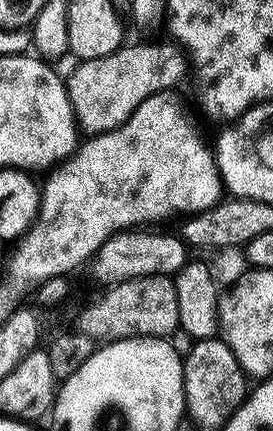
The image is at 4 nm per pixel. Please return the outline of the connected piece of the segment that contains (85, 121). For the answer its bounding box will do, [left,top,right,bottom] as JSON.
[66,44,184,136]

